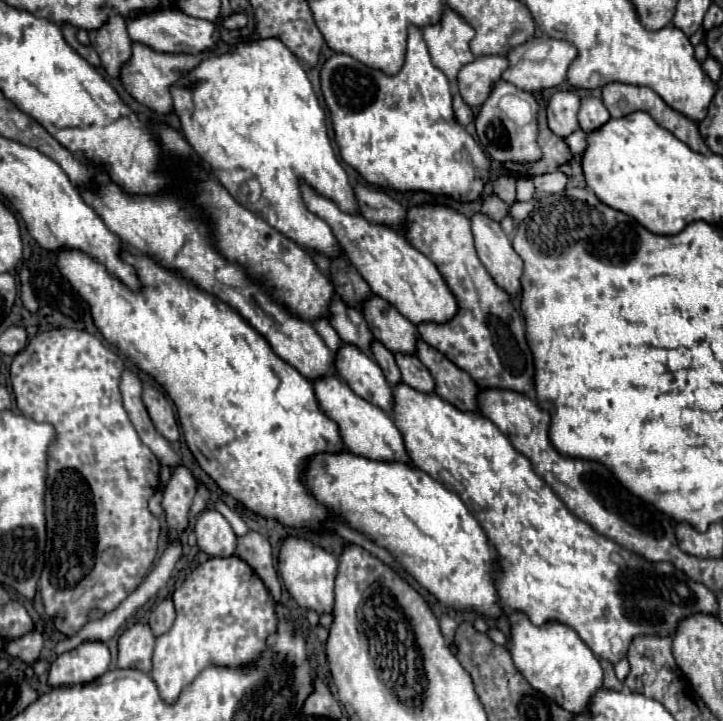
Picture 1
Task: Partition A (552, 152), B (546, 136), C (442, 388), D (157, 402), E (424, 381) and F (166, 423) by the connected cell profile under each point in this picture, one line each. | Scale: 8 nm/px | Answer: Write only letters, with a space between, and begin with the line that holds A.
A B
C
D F
E

